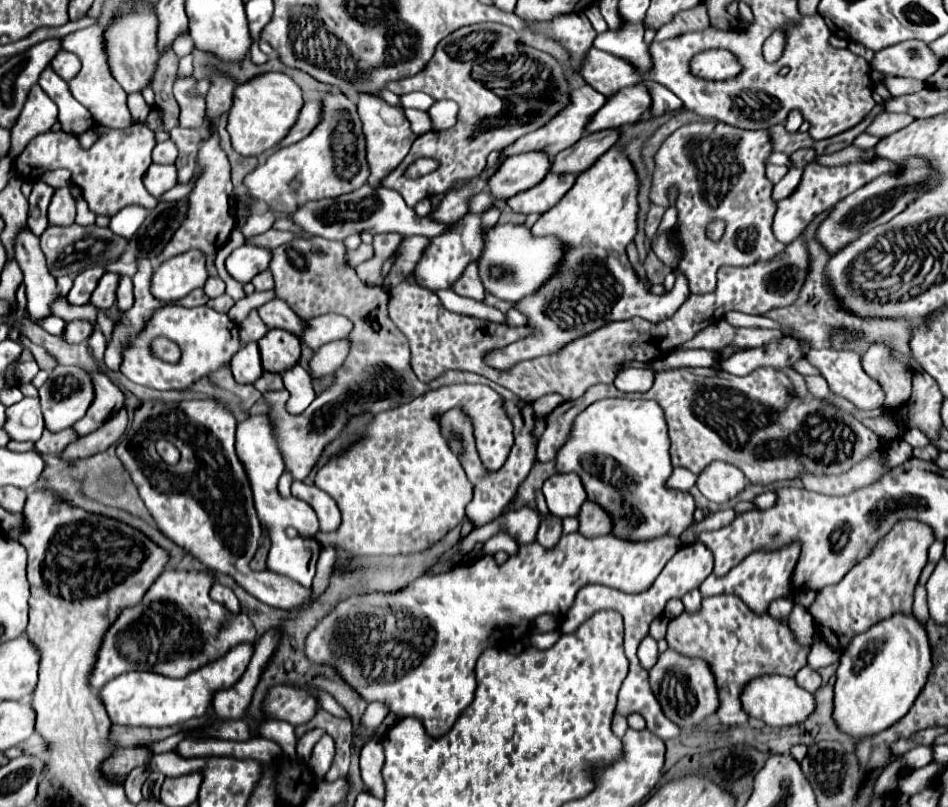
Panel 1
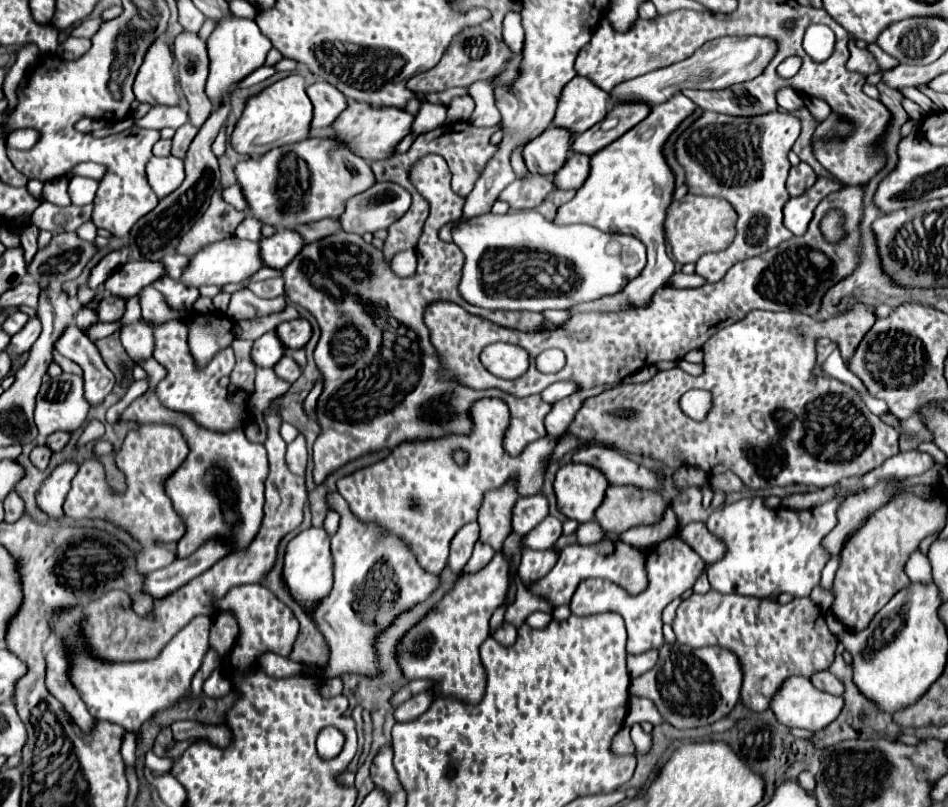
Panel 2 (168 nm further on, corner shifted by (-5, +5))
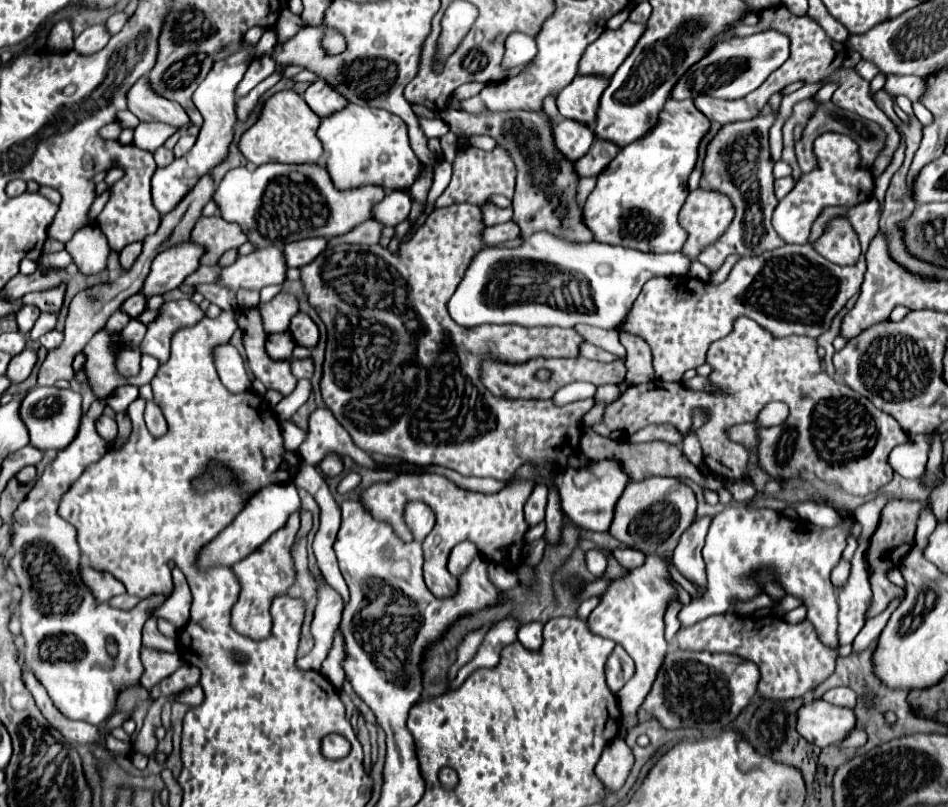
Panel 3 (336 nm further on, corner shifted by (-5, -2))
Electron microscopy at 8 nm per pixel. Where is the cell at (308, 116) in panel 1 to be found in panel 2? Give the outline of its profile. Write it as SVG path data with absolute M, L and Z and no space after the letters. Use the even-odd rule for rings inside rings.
M320 80L312 86L308 86L308 96L314 104L314 118L312 118L312 130L318 128L328 128L348 106L344 94L340 94L338 88L334 88L332 84Z

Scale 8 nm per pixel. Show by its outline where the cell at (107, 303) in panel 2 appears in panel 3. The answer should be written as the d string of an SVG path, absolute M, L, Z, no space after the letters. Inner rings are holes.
M138 293L138 295L130 297L128 301L124 301L122 309L124 309L130 317L138 317L138 315L142 315L142 313L146 311L146 303L148 303L148 297L146 297L146 295L142 297L142 293Z

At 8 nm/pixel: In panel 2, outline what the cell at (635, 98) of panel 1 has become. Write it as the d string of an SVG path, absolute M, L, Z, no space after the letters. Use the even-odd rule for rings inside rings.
M726 36L726 38L714 38L706 42L702 48L698 48L690 58L684 62L676 62L664 70L654 70L652 74L644 74L640 78L622 82L616 86L610 96L614 104L630 104L630 102L642 102L648 106L656 106L672 98L676 92L686 88L698 88L698 90L722 90L732 84L740 84L746 80L756 78L772 60L776 52L776 44L770 38L758 38L758 36Z

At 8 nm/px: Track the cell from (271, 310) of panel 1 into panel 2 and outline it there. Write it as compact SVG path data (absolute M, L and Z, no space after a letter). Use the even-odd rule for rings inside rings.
M242 290L232 294L230 300L230 308L228 308L228 316L232 320L248 320L248 318L258 318L258 316L270 316L270 314L278 314L286 308L286 298L278 296L278 298L260 298L250 290Z

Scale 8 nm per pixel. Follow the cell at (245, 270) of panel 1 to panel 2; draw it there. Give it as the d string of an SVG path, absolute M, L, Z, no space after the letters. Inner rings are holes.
M280 230L270 238L262 238L258 242L258 258L266 268L282 270L296 252L300 252L300 246L304 246L304 240L290 230Z

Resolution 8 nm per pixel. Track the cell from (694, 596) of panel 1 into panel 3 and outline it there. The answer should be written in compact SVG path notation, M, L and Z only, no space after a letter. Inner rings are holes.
M700 517L696 519L688 531L682 535L676 551L674 551L674 565L676 569L688 577L694 579L700 585L706 585L706 565L702 559L702 547L704 547L704 537L708 533L712 517Z

